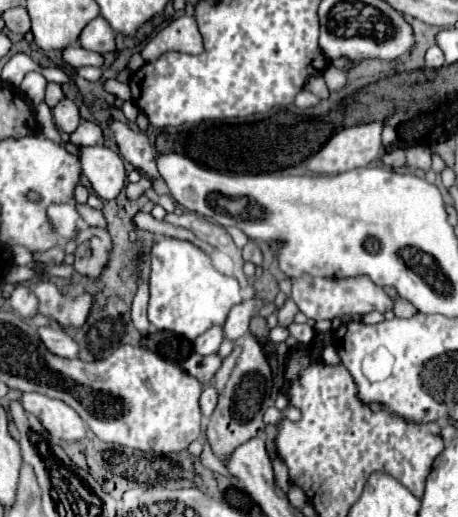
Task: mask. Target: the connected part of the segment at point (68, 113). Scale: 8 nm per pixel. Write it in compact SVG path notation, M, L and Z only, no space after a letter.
M62 97L58 101L58 105L52 109L52 113L54 113L54 121L56 121L58 129L68 135L74 133L76 127L80 125L80 107L70 97Z

